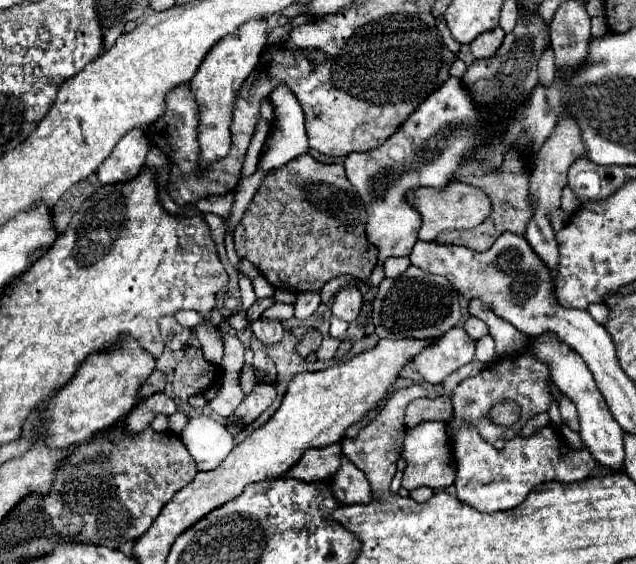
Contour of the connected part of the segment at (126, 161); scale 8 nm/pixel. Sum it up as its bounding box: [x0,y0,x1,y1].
[96,130,148,184]

